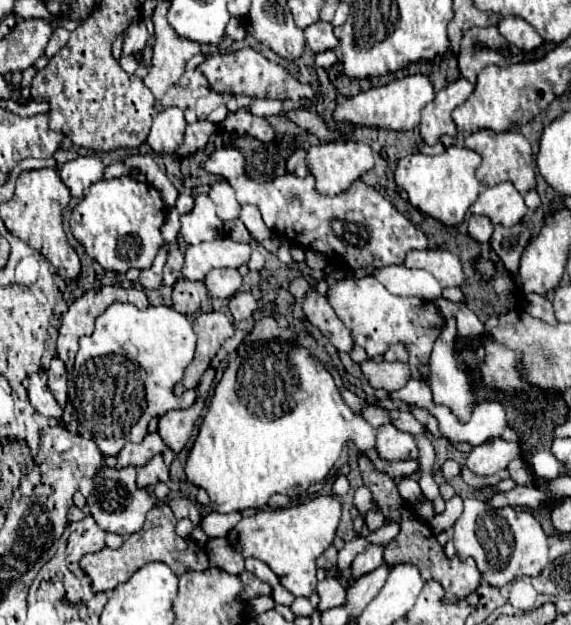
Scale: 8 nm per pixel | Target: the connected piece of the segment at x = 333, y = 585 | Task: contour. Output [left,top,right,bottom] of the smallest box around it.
[316,577,345,607]

